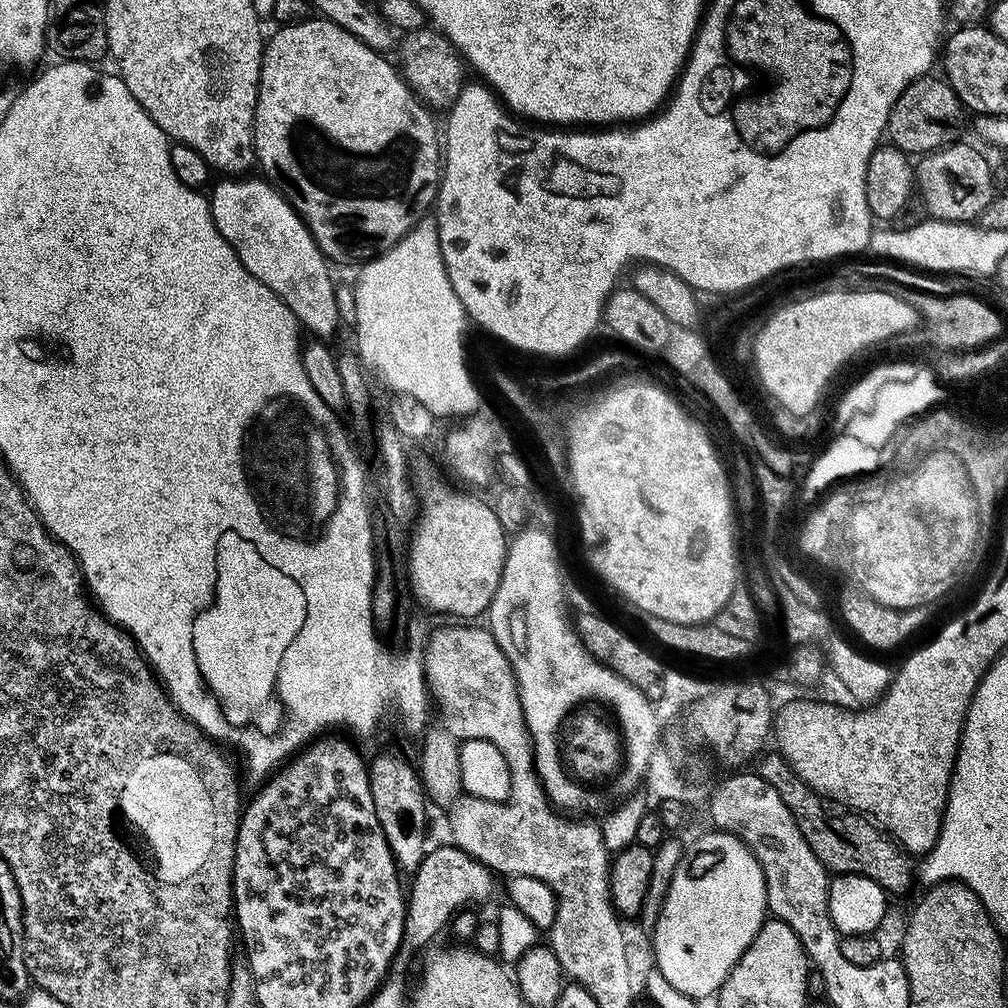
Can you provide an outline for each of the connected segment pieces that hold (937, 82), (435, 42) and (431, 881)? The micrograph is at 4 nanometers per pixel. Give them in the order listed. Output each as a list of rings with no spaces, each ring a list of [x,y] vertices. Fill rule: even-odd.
[[[936,74],[919,76],[910,86],[906,86],[906,90],[902,90],[898,102],[894,102],[886,136],[901,152],[912,158],[920,158],[957,143],[964,128],[964,114],[966,107],[946,79],[938,78]]]
[[[425,26],[415,32],[407,33],[399,41],[399,52],[398,67],[409,88],[433,110],[451,108],[466,83],[466,77],[464,77],[465,61],[453,44],[435,28]]]
[[[453,844],[429,849],[409,881],[403,938],[392,960],[404,960],[404,970],[410,974],[418,952],[434,942],[432,940],[443,928],[445,930],[457,912],[471,905],[472,901],[480,904],[491,898],[496,886],[494,879],[496,876],[491,869]]]

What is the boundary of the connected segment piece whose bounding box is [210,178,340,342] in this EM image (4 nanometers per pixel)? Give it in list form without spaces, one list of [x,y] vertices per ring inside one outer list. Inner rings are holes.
[[[224,178],[221,179],[221,184],[217,186],[213,192],[210,192],[210,203],[212,206],[212,217],[214,218],[214,226],[218,226],[218,234],[222,234],[222,238],[226,238],[226,242],[234,250],[234,254],[238,254],[238,258],[242,262],[242,266],[246,266],[246,270],[250,270],[250,274],[254,274],[254,278],[258,278],[258,282],[262,282],[262,286],[266,286],[270,290],[274,290],[274,294],[279,298],[280,303],[284,305],[287,311],[291,312],[295,323],[300,324],[308,331],[313,332],[312,336],[317,341],[331,341],[331,336],[335,334],[336,327],[340,324],[340,300],[336,297],[336,284],[332,281],[332,272],[328,257],[322,254],[320,247],[314,242],[314,238],[310,234],[310,230],[306,226],[306,222],[292,208],[292,204],[280,192],[280,189],[275,184],[267,179],[259,178],[260,180],[248,180],[252,178]]]

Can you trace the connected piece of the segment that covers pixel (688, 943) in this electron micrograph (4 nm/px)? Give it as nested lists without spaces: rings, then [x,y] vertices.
[[[711,831],[712,832],[702,833],[701,836],[689,846],[688,853],[685,851],[683,855],[681,855],[680,861],[678,862],[678,870],[674,870],[674,878],[670,878],[665,902],[662,906],[661,913],[658,914],[658,922],[650,932],[650,936],[652,936],[652,952],[656,955],[654,968],[662,974],[662,978],[666,978],[666,982],[670,982],[670,986],[674,986],[674,990],[682,990],[682,994],[686,994],[691,1000],[697,1002],[703,1002],[707,996],[708,999],[715,997],[716,993],[719,992],[720,987],[726,982],[730,970],[738,962],[738,958],[742,958],[746,946],[750,946],[754,934],[758,934],[758,930],[764,925],[768,906],[764,875],[762,874],[762,866],[758,862],[758,858],[754,858],[754,854],[736,837],[735,832]]]

